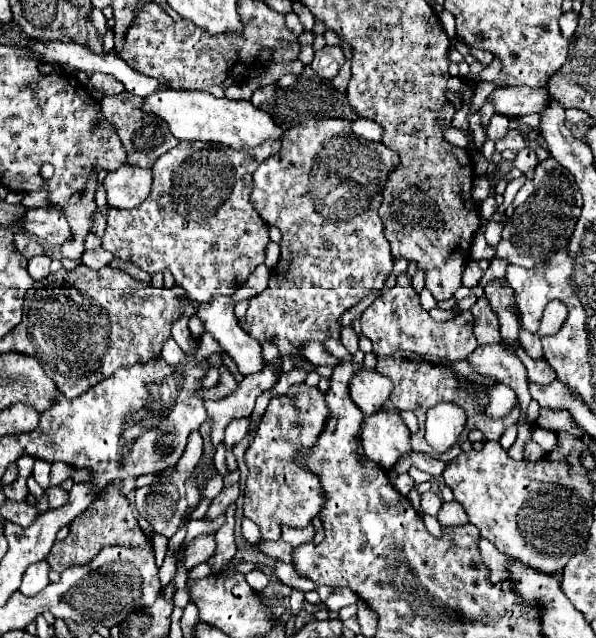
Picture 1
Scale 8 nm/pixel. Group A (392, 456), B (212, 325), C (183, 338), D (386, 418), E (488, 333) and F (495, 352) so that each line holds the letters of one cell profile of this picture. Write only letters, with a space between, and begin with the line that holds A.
A D
B
C
E
F

